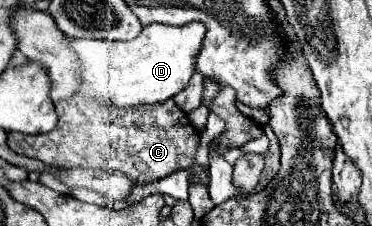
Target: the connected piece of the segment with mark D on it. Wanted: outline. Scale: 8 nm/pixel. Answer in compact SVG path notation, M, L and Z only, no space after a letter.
M188 23L182 27L146 25L140 35L130 41L106 39L74 39L72 49L82 61L82 85L78 93L86 97L106 97L118 107L163 103L172 99L188 85L194 73L194 57L202 47L206 27L202 23Z

